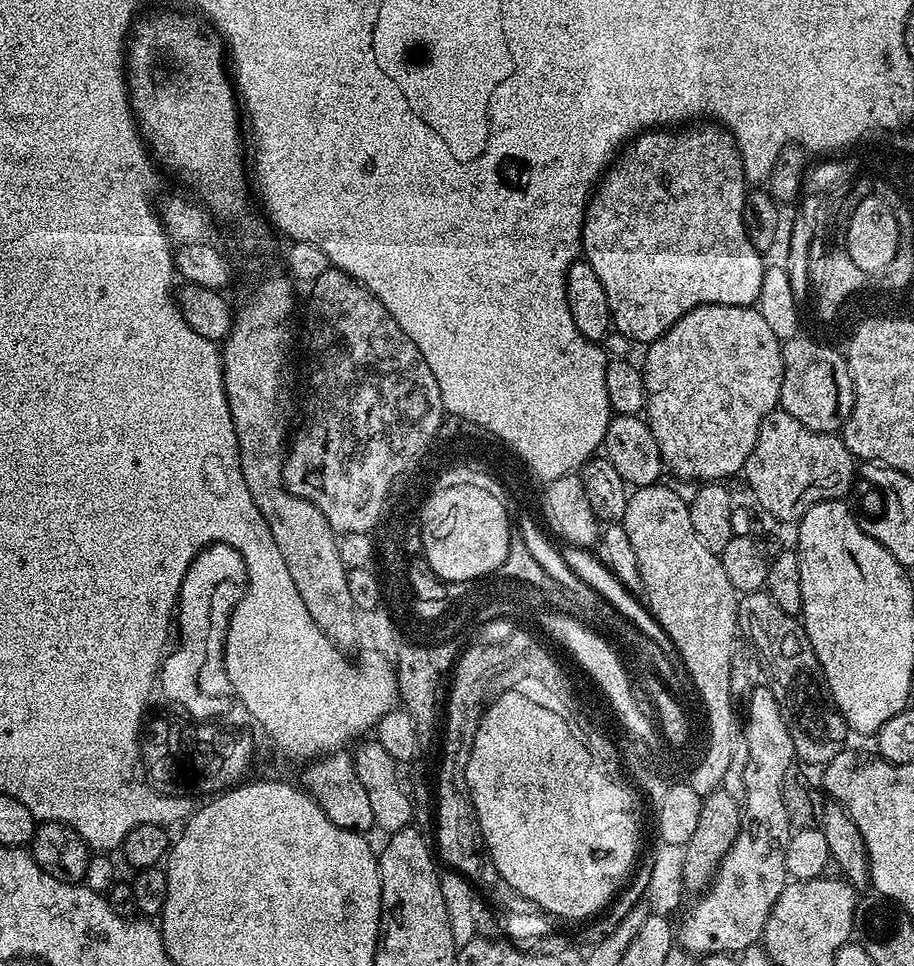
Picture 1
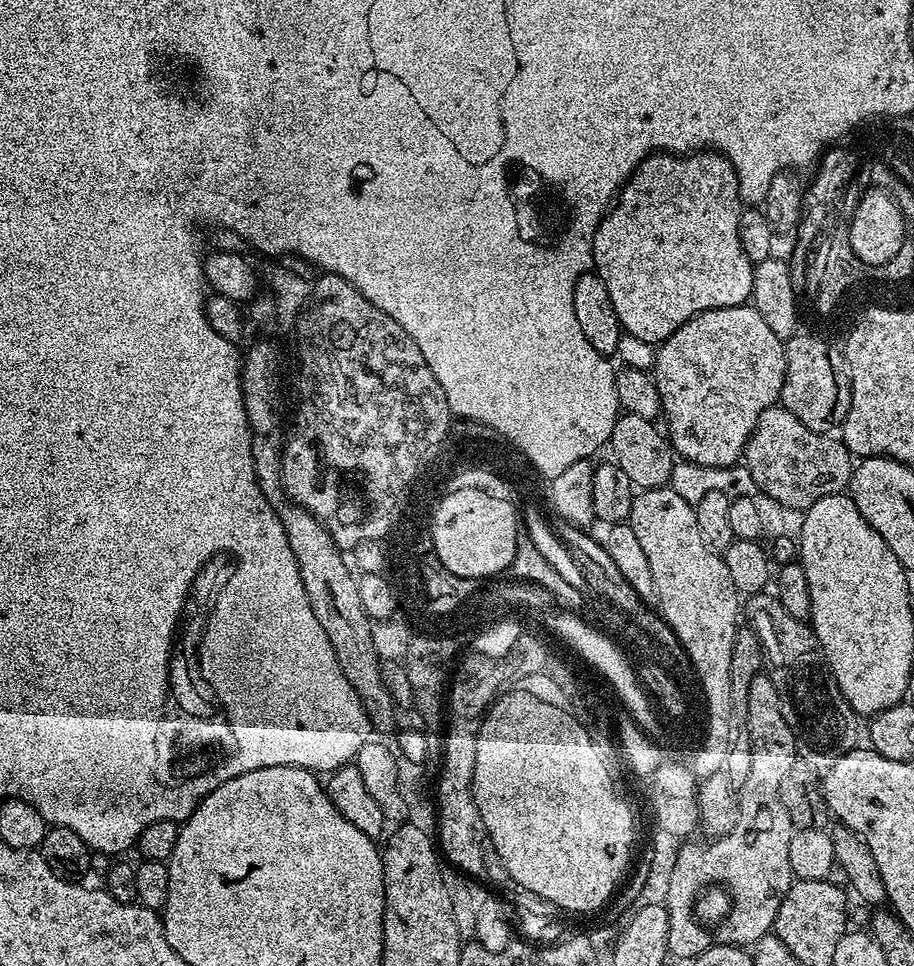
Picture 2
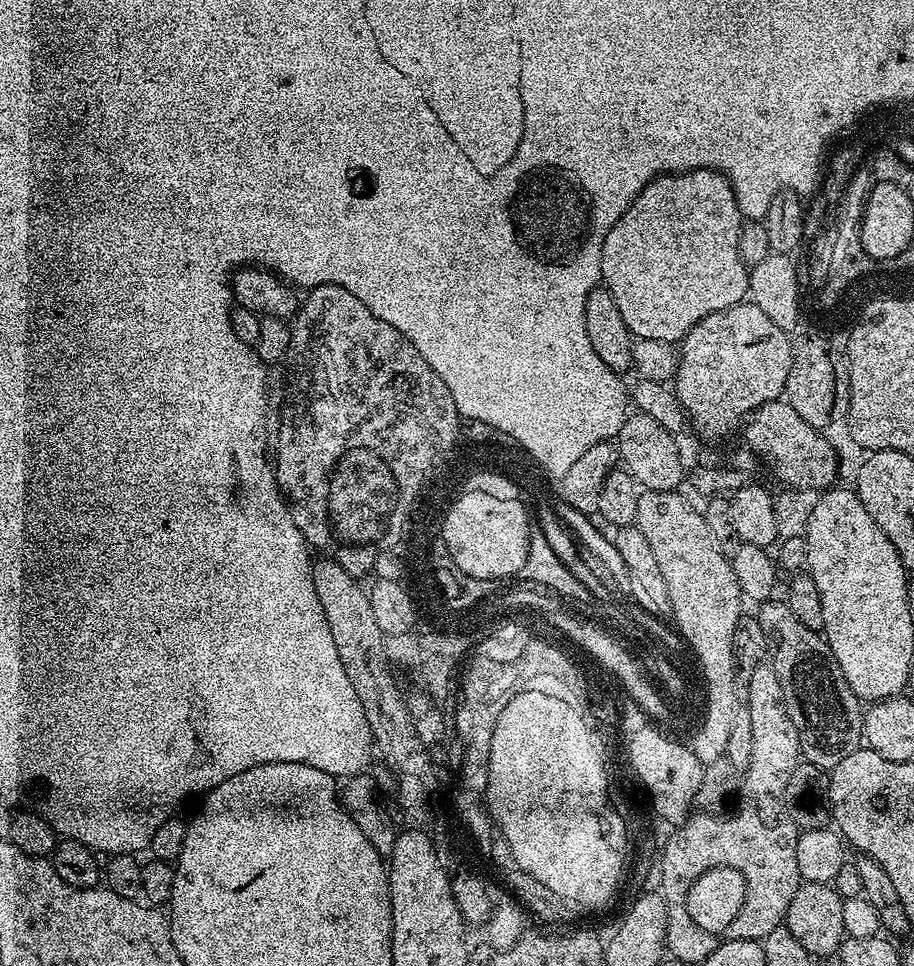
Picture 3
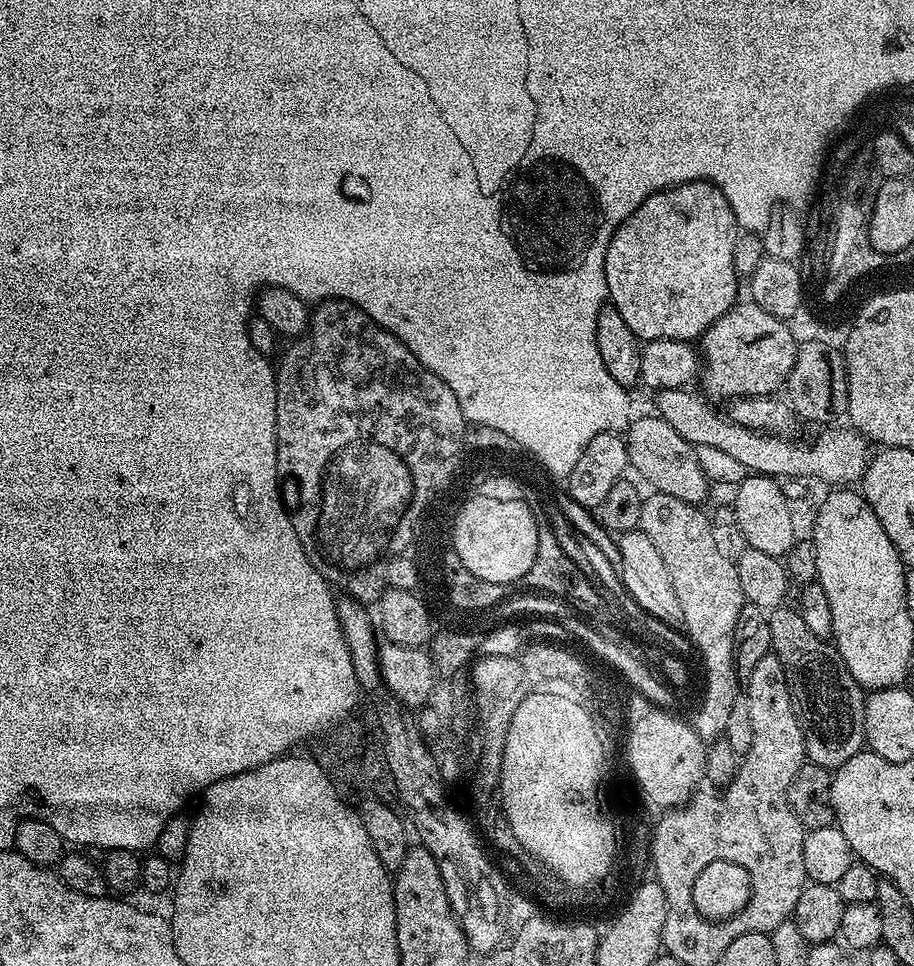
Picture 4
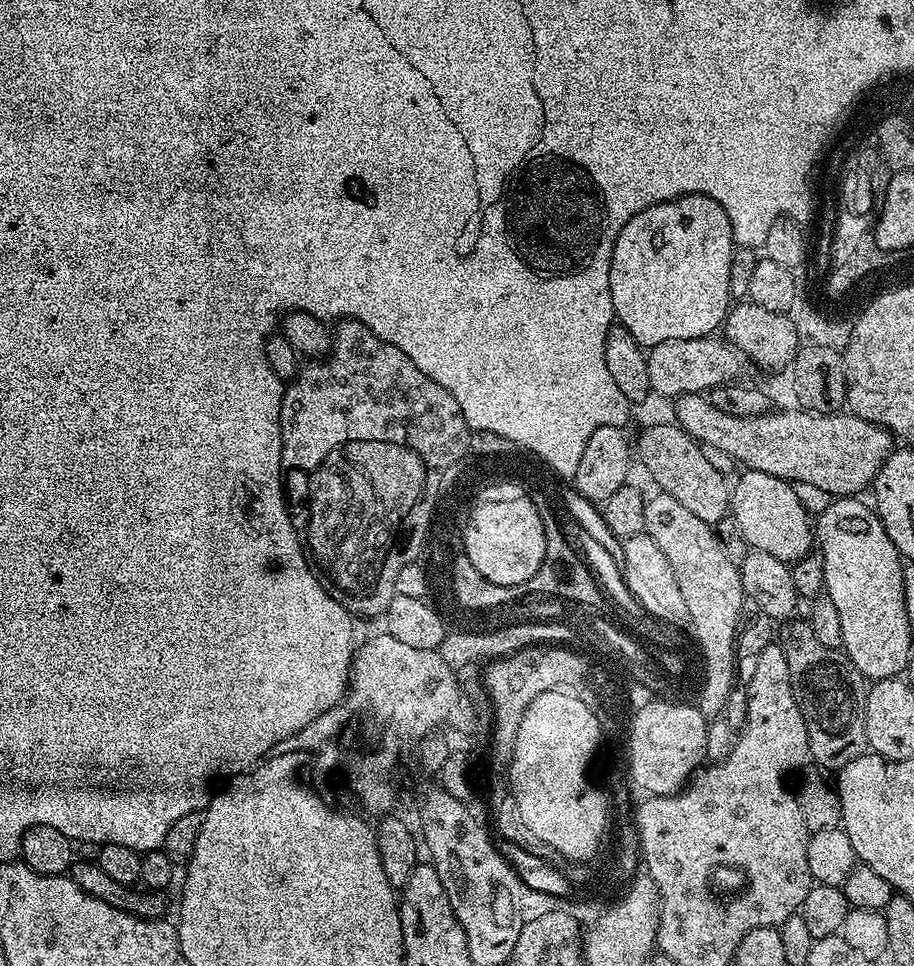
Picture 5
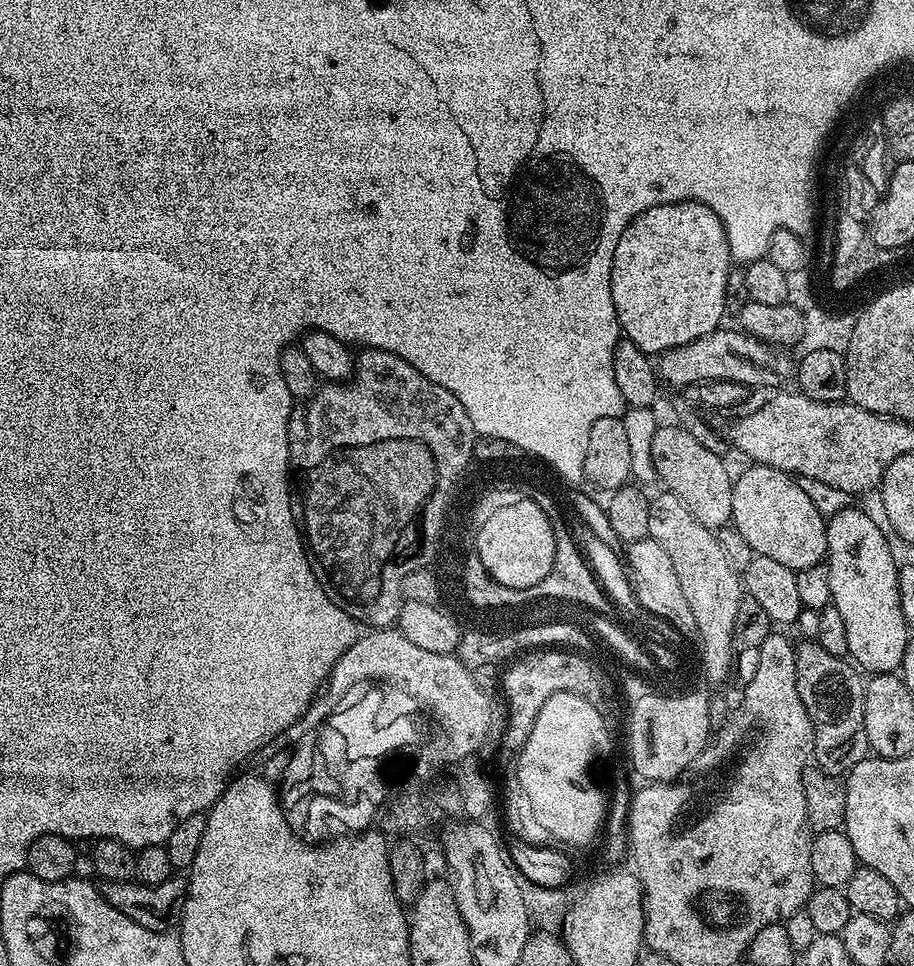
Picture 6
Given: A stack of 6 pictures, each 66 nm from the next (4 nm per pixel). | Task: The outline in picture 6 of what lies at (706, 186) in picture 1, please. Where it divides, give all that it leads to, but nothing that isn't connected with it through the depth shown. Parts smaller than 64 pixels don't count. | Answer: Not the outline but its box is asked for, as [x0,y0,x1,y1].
[610,200,733,354]

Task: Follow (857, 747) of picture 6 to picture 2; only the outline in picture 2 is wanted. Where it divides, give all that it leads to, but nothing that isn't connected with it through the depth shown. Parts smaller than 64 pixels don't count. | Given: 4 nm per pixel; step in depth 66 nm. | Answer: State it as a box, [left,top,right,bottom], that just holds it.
[746,594,857,770]

